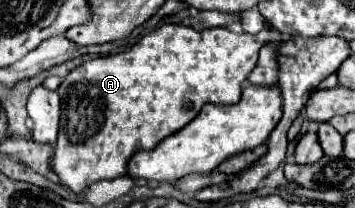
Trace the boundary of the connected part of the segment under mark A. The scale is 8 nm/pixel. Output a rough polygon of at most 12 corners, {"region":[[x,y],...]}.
{"region":[[162,24],[58,86],[52,168],[126,174],[204,104],[236,104],[260,46]]}

